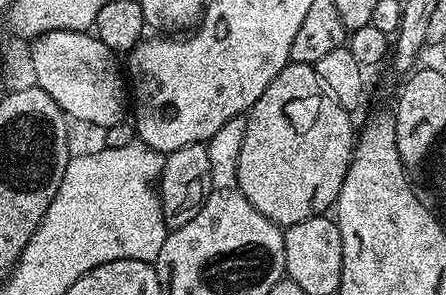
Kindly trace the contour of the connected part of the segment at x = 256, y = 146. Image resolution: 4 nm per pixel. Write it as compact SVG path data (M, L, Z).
M290 62L262 90L262 98L254 102L246 115L246 138L242 138L242 150L238 154L238 186L246 194L246 202L281 229L325 215L335 205L352 161L354 128L352 132L349 109L329 94L313 65Z

